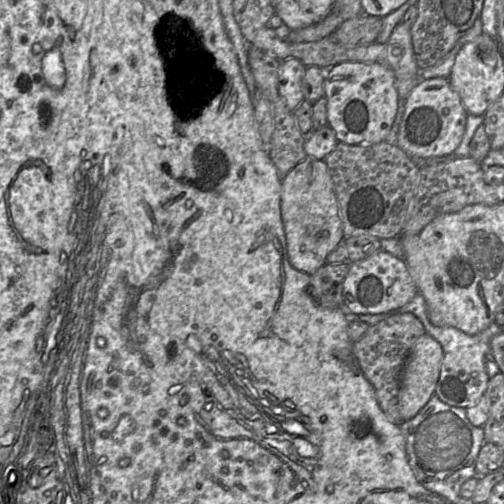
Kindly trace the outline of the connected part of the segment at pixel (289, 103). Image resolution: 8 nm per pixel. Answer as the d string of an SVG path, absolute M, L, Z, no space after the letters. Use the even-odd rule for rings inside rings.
M288 58L280 62L278 89L287 108L294 110L304 100L302 79L306 66L296 58Z

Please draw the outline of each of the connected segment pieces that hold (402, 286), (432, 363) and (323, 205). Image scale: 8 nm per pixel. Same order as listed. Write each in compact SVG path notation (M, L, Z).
M380 249L363 260L349 264L343 283L344 310L354 314L385 313L404 306L417 293L417 286L405 261Z
M427 333L414 345L401 375L402 421L415 417L435 394L444 354L441 344Z
M308 155L281 181L281 219L288 261L310 276L326 264L326 258L344 240L343 224L329 169L322 159Z

